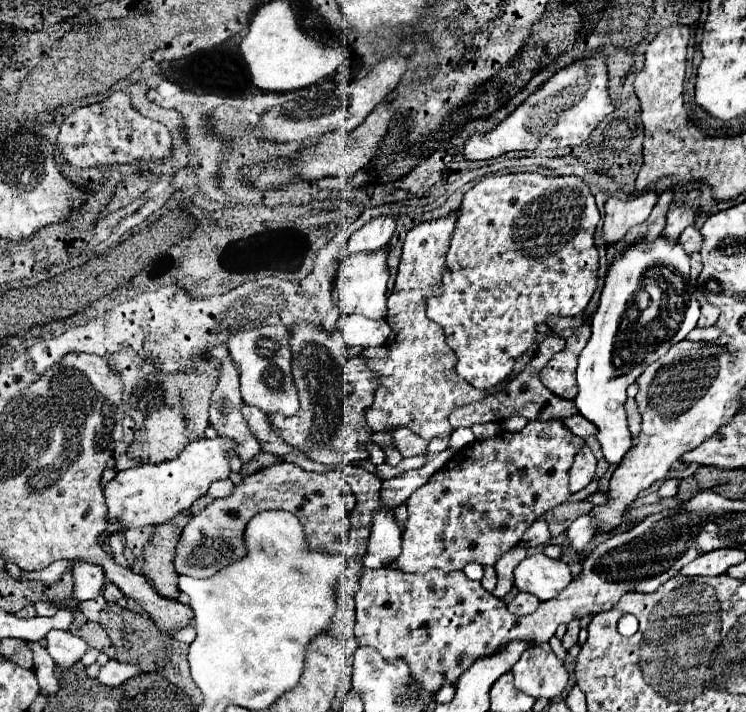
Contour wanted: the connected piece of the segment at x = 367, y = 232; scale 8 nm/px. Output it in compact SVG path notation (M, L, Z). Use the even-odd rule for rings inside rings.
M393 215L371 219L357 233L353 233L351 241L341 251L339 261L343 261L345 257L349 257L353 253L359 253L359 251L375 251L375 249L383 247L385 243L389 243L389 239L395 231L395 225L397 225L397 217L393 217Z

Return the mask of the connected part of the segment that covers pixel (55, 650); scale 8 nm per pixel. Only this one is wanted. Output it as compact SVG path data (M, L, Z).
M49 631L45 639L47 639L49 655L63 669L71 667L87 651L87 643L81 637L73 635L71 631Z

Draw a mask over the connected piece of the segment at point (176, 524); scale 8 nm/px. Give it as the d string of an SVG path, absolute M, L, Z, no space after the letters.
M183 511L175 515L169 523L157 525L143 553L143 573L151 579L155 591L163 597L175 599L177 595L177 571L173 569L173 555L179 535L187 521L191 519L191 511Z

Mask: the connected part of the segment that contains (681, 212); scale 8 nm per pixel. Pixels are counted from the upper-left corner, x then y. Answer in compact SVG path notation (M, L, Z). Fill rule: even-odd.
M685 203L681 207L673 207L667 213L667 225L663 229L663 235L667 239L677 239L685 227L695 223L695 217L697 217L697 209L689 203Z

